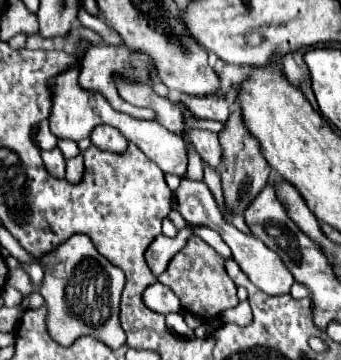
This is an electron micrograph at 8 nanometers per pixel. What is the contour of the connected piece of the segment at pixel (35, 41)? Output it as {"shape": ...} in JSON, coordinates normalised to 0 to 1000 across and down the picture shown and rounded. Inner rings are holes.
{"shape":[[[82,100],[82,117],[76,117],[76,133],[100,133],[100,139],[158,139],[158,117],[141,111],[141,106],[123,106],[123,100]]]}

